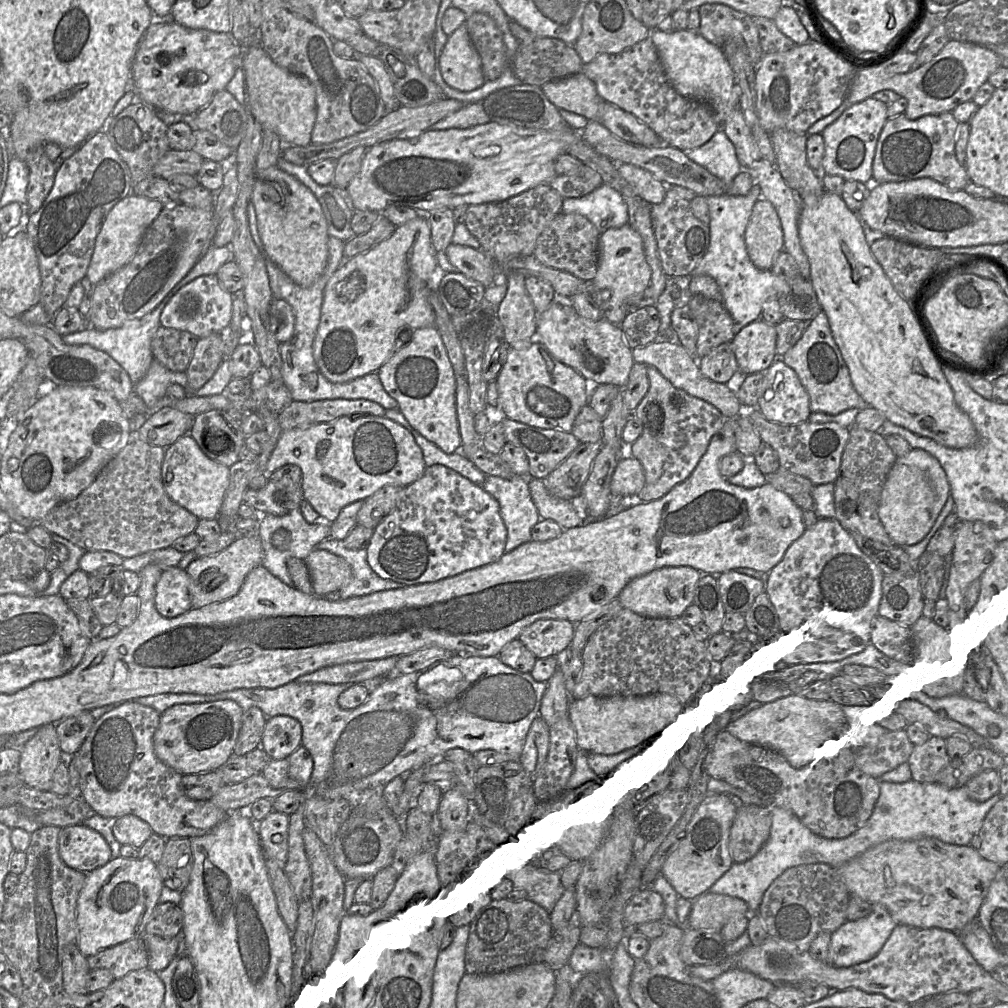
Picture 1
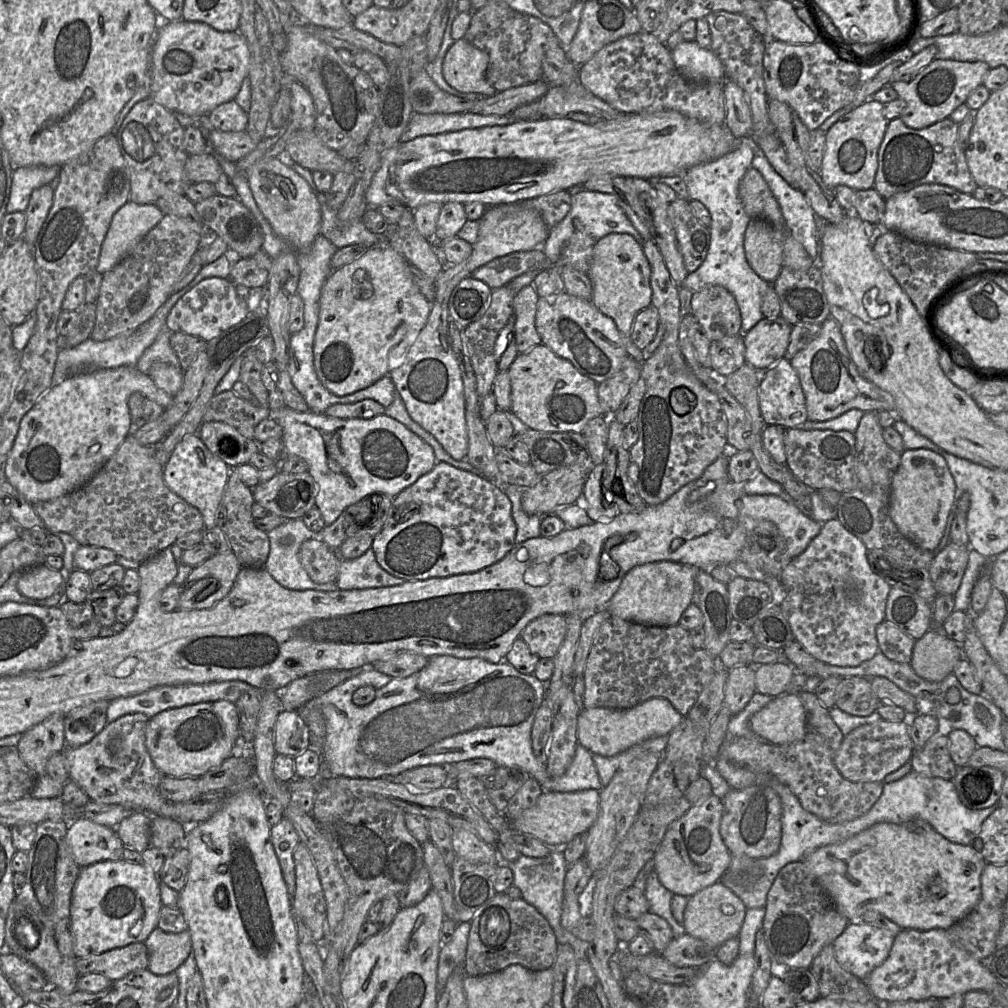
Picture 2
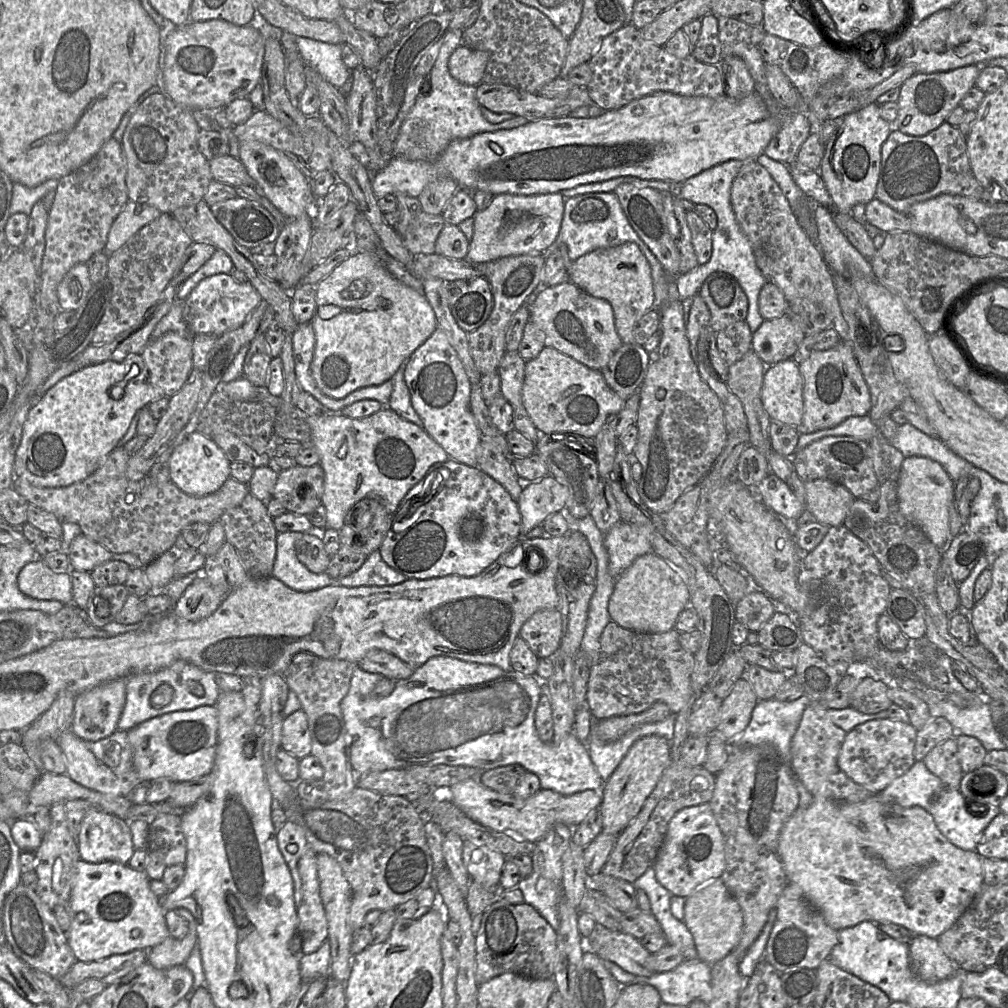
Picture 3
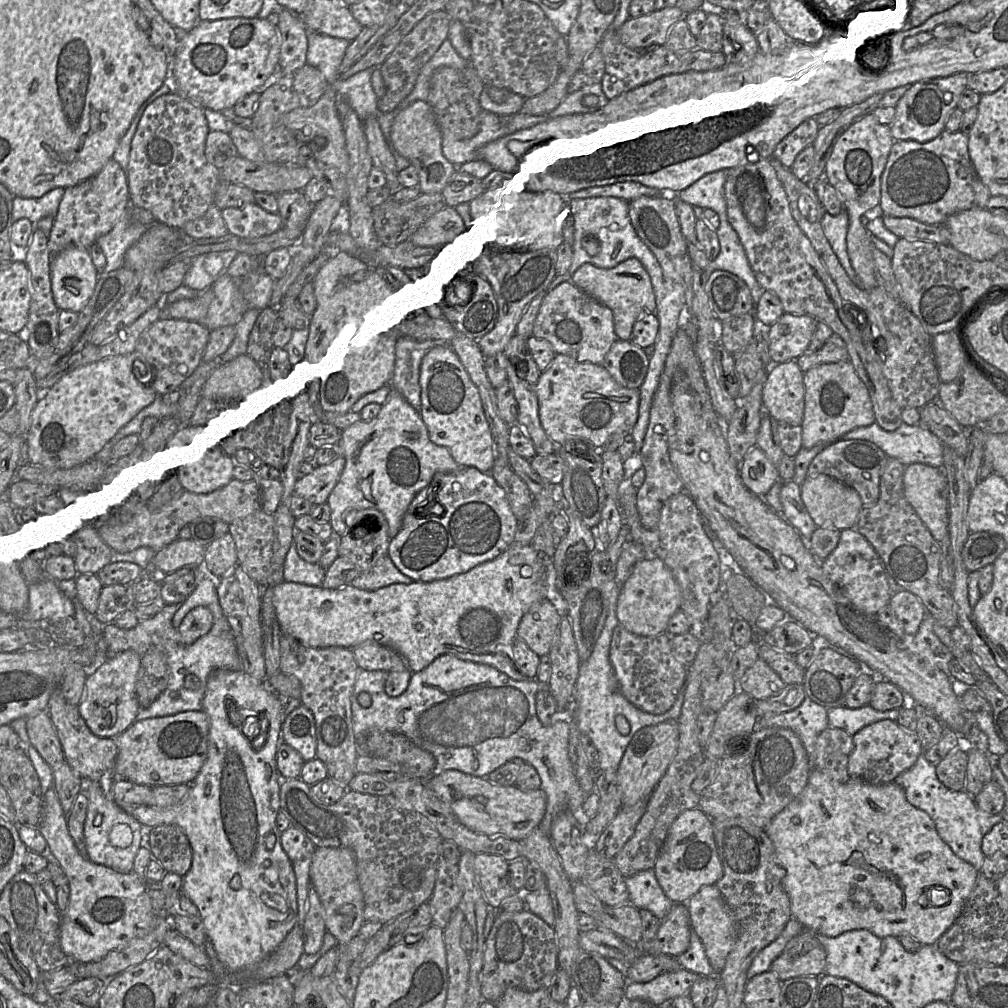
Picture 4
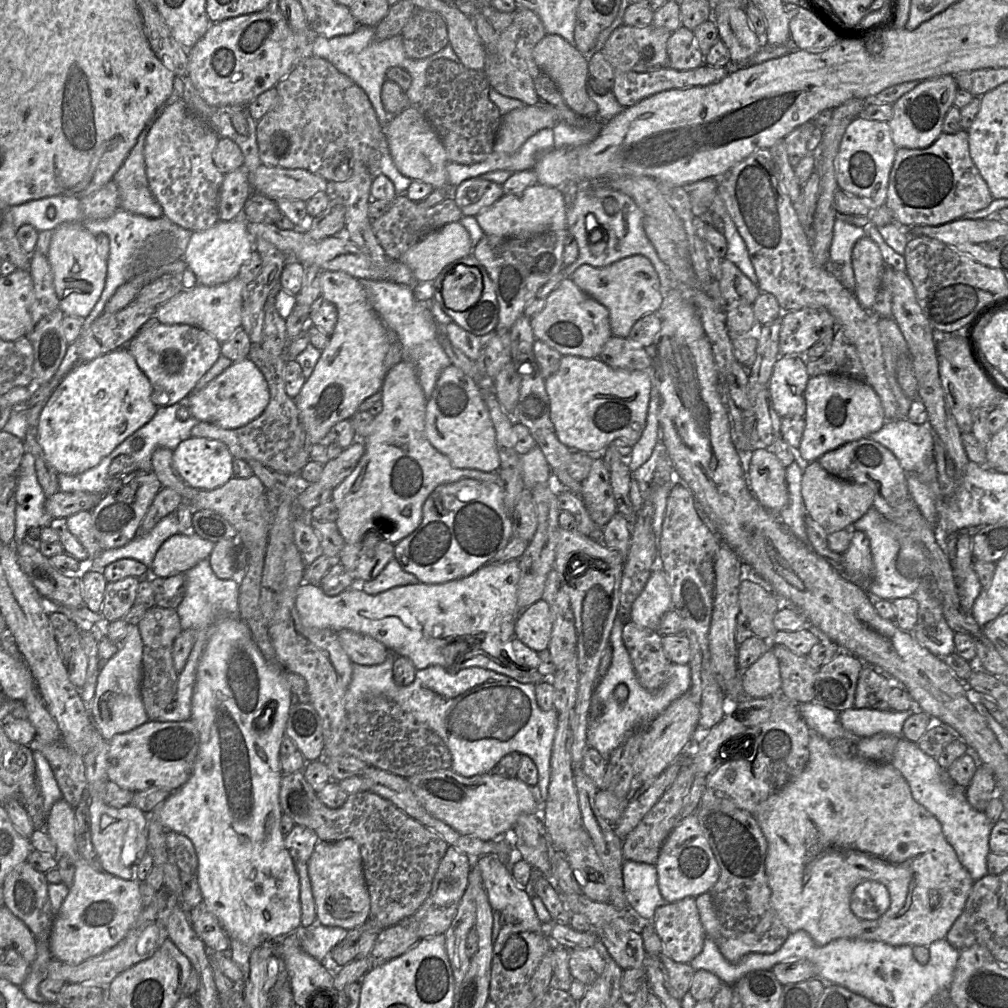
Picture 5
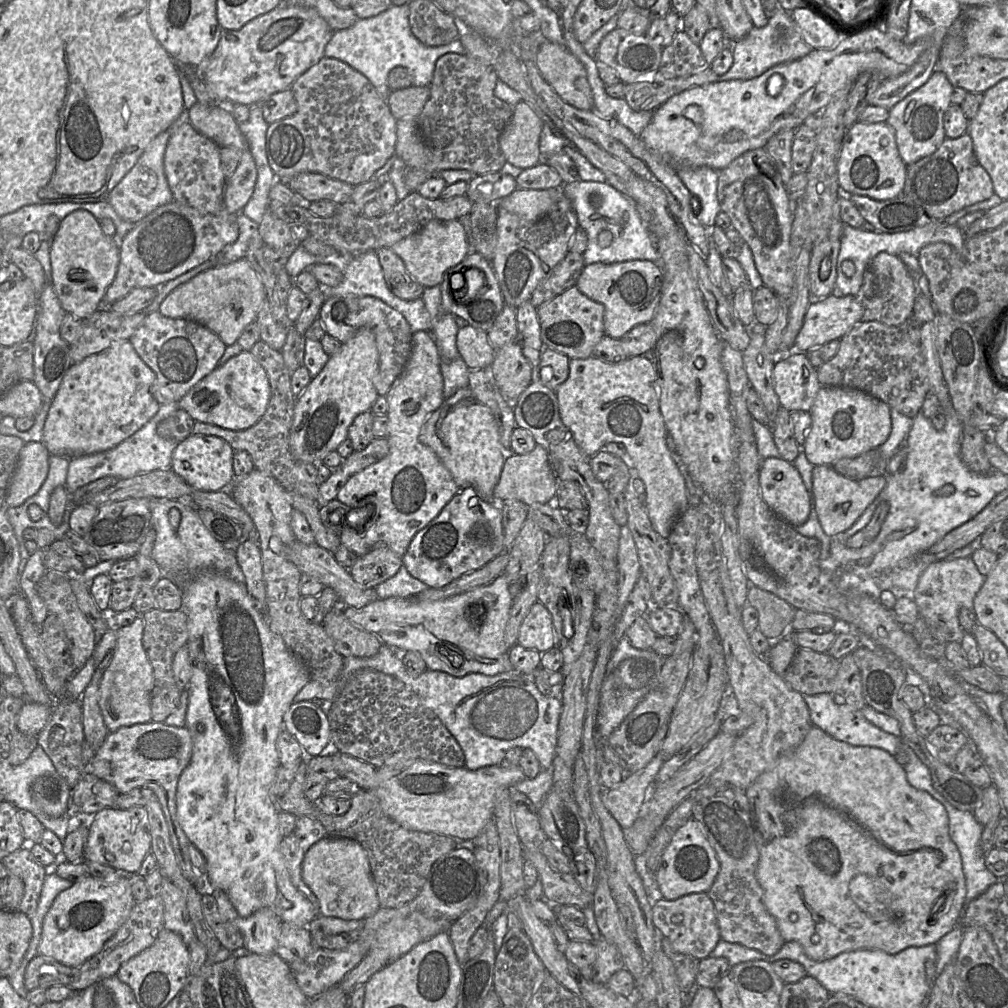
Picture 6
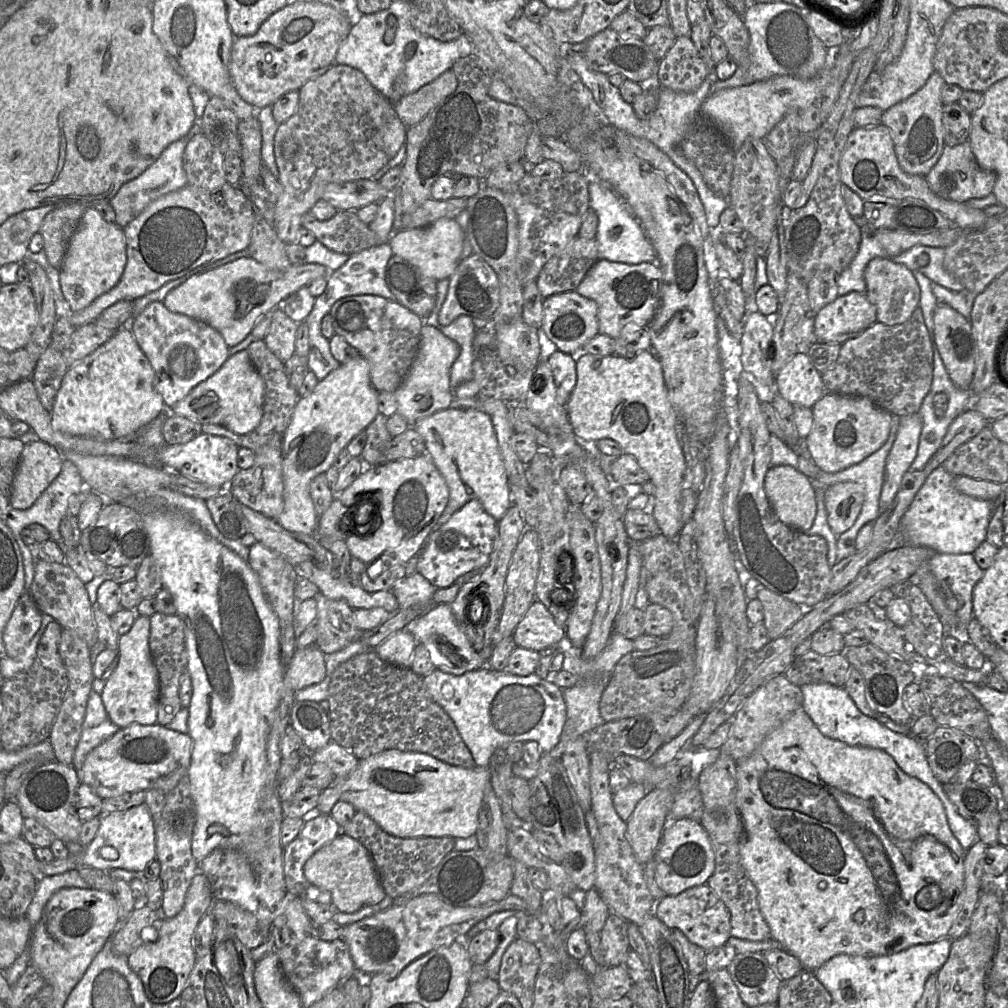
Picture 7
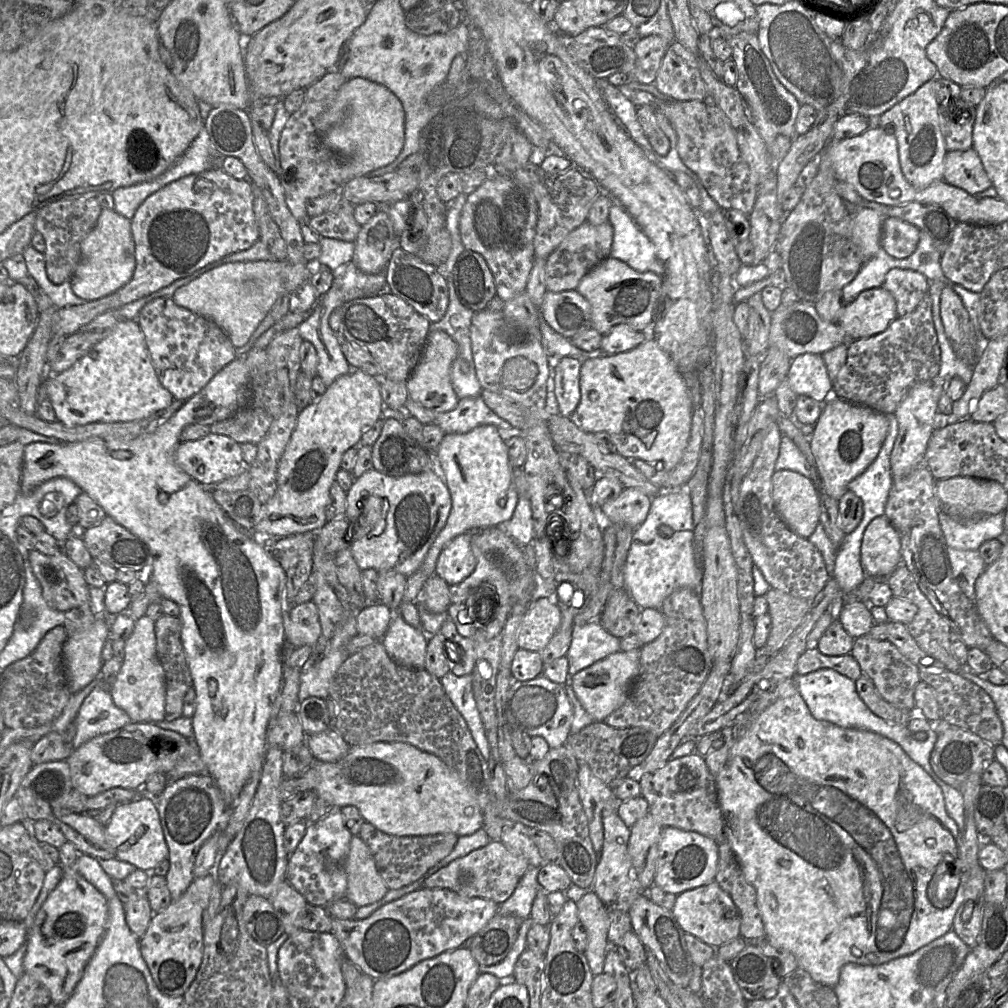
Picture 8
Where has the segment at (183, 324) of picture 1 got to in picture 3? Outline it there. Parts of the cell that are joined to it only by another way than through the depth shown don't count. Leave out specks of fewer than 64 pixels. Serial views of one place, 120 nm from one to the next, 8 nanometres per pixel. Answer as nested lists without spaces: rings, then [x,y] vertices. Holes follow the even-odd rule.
[[[216,274],[201,280],[183,302],[183,317],[192,335],[220,336],[239,328],[249,314],[261,303],[262,298],[249,283],[238,283],[231,274]]]

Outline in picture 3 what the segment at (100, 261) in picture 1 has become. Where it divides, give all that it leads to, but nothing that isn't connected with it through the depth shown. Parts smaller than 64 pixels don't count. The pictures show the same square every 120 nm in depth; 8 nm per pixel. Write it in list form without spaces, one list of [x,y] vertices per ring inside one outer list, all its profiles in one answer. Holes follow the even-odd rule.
[[[129,200],[109,230],[104,252],[107,254],[116,252],[136,232],[160,215],[161,212],[149,204],[140,204]]]

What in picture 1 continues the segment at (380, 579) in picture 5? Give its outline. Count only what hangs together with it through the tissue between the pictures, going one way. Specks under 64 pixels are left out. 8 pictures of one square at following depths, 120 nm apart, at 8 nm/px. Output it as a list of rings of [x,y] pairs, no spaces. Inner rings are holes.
[[[328,538],[320,542],[317,549],[329,551],[345,559],[352,569],[351,581],[339,590],[342,600],[372,594],[379,591],[401,589],[406,585],[378,576],[367,562],[366,549],[351,550],[342,540]]]

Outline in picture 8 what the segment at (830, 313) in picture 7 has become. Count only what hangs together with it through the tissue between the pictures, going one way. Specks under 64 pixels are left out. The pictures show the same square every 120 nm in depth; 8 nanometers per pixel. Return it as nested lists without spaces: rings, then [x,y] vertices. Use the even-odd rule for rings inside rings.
[[[882,286],[860,292],[854,301],[848,303],[837,324],[851,340],[865,338],[883,332],[898,317],[896,301],[893,295]]]

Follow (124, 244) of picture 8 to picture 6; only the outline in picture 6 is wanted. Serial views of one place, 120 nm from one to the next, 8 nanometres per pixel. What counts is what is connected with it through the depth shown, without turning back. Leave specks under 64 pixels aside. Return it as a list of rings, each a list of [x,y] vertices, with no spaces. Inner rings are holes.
[[[84,209],[67,215],[50,241],[52,286],[66,313],[86,319],[102,306],[102,299],[113,282],[120,249],[113,237],[106,236],[93,214]]]

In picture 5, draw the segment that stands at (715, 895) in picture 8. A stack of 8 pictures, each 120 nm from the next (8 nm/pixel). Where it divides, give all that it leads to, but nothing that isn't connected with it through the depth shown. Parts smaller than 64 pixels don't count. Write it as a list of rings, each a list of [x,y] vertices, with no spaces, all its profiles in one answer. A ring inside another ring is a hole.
[[[695,899],[665,903],[656,909],[652,919],[666,952],[676,962],[690,963],[704,947],[706,933]]]

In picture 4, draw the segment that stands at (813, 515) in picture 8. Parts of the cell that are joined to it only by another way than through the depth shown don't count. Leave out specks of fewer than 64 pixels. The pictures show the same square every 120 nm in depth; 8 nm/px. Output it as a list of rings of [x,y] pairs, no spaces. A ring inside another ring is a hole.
[[[753,446],[741,465],[741,480],[756,495],[767,494],[781,480],[778,467],[774,465],[759,446]]]

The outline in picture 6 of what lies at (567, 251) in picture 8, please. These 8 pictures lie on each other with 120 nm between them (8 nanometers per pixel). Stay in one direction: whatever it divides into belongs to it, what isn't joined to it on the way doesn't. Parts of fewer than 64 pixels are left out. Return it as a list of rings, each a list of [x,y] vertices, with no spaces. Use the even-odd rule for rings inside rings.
[[[568,251],[565,257],[538,284],[529,301],[537,308],[570,287],[576,286],[584,267],[583,254]]]

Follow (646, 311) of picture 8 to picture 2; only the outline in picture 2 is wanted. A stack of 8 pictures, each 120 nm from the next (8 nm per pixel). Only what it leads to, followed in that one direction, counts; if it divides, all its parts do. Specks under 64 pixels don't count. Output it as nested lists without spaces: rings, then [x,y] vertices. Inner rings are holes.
[[[611,233],[597,240],[587,272],[592,284],[591,301],[604,315],[610,317],[620,332],[628,356],[642,363],[647,357],[632,342],[630,335],[635,316],[651,306],[651,268],[645,257],[641,241],[629,234]]]

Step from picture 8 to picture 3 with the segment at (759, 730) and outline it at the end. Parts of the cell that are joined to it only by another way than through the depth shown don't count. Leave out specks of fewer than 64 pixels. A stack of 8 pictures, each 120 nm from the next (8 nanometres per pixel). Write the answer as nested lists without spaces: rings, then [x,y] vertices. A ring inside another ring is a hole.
[[[872,795],[863,802],[841,803],[824,798],[814,798],[809,807],[797,808],[783,825],[778,839],[777,856],[783,864],[788,882],[798,885],[809,905],[823,916],[830,927],[838,932],[864,921],[871,921],[877,925],[897,924],[906,928],[914,936],[925,936],[937,940],[964,914],[979,893],[983,883],[982,858],[975,850],[963,850],[950,843],[937,828],[933,817],[923,808],[919,806],[904,808],[895,802],[878,801],[879,799],[880,795]]]

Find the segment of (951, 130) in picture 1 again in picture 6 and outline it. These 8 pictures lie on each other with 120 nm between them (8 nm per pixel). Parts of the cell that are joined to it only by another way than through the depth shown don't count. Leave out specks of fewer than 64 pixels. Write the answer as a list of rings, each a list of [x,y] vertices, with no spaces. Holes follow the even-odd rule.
[[[966,132],[955,139],[946,137],[933,154],[907,165],[902,194],[922,207],[934,221],[944,221],[954,212],[991,198],[994,187],[991,177],[979,164],[972,138]]]

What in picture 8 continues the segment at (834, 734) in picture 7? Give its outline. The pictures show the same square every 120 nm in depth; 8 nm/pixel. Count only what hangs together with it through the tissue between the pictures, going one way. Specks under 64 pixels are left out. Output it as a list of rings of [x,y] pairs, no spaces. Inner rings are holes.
[[[822,668],[805,675],[794,677],[797,690],[809,708],[811,715],[820,721],[830,722],[841,728],[860,729],[874,732],[897,743],[916,764],[921,766],[930,777],[939,785],[944,796],[945,809],[952,818],[959,831],[965,827],[965,813],[963,796],[958,789],[943,782],[933,771],[930,764],[931,752],[938,734],[934,731],[934,724],[920,715],[913,713],[907,726],[896,725],[876,716],[862,701],[856,690],[855,681],[841,675],[835,670]],[[917,732],[927,732],[927,740],[920,742],[914,738]]]

